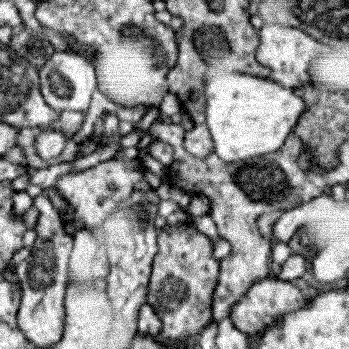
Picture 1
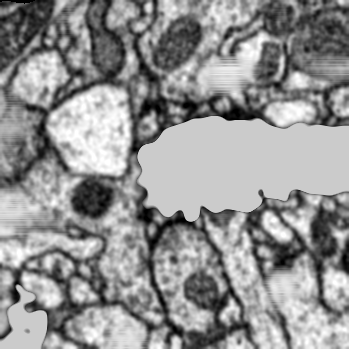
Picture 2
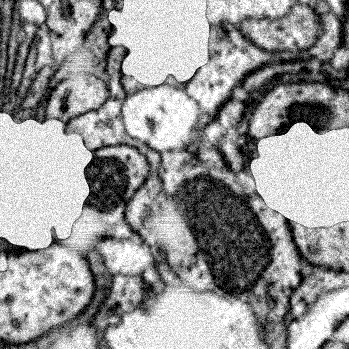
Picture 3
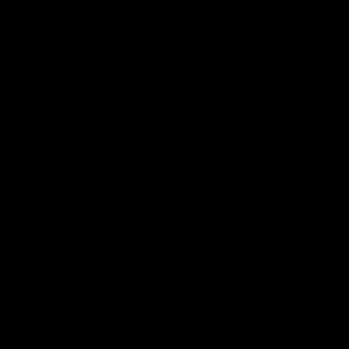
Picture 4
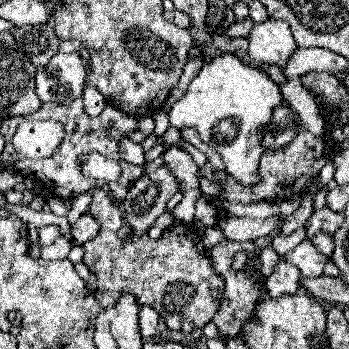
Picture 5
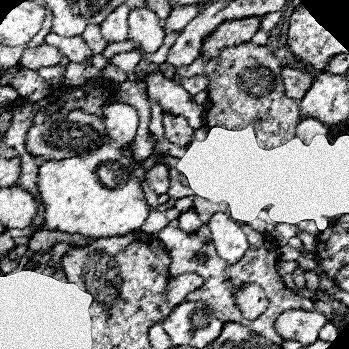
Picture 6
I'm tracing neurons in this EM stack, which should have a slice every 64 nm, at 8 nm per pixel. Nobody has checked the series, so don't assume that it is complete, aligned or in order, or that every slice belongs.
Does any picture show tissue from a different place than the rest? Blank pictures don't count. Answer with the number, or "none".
3

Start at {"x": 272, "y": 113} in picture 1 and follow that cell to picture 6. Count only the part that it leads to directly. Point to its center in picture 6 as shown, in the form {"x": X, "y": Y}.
{"x": 98, "y": 195}

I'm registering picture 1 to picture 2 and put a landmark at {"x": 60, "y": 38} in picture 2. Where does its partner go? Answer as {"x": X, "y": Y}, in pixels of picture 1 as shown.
{"x": 256, "y": 17}

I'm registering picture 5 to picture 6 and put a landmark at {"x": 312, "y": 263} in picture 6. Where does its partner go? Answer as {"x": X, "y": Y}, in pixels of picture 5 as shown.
{"x": 14, "y": 207}

